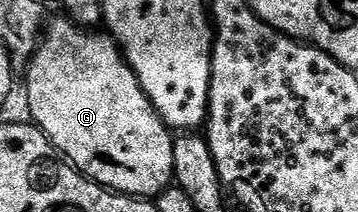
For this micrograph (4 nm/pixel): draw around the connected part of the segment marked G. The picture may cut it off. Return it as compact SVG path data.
M68 18L60 19L44 29L43 39L27 65L29 77L25 80L25 92L29 95L32 123L40 128L41 133L64 159L102 188L108 188L122 196L160 196L175 180L174 133L169 125L162 122L160 114L147 98L139 78L131 70L124 52L117 47L117 41L112 35L101 30L80 28Z

